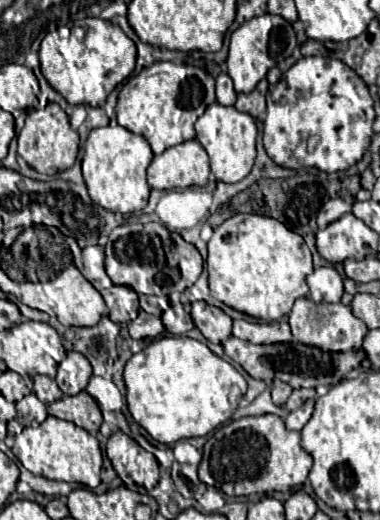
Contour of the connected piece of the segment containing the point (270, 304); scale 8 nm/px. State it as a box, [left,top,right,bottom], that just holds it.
[207,213,312,321]

